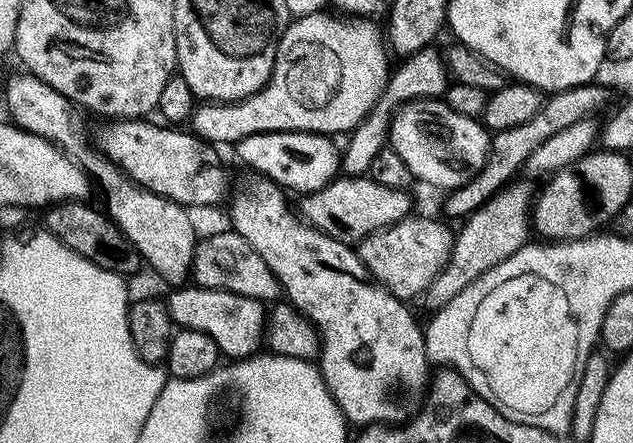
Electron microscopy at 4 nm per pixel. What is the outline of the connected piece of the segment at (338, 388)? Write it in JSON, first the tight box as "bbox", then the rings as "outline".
{"bbox":[231,175,430,427],"outline":[[[259,175],[249,176],[249,181],[244,185],[244,193],[240,193],[236,198],[233,196],[232,201],[232,225],[231,232],[242,235],[242,239],[246,239],[246,243],[250,243],[250,247],[254,247],[254,251],[258,251],[258,255],[262,255],[262,259],[266,259],[266,264],[270,266],[270,271],[274,271],[274,275],[278,279],[283,296],[290,302],[292,308],[297,309],[302,316],[308,318],[316,327],[316,332],[320,334],[320,356],[318,358],[318,368],[320,374],[324,376],[326,387],[330,391],[330,395],[338,403],[338,407],[344,412],[345,421],[356,427],[366,425],[391,425],[399,427],[409,420],[413,415],[420,412],[426,404],[428,396],[428,386],[430,384],[430,362],[426,355],[426,347],[424,346],[424,331],[421,322],[416,322],[412,318],[412,313],[407,309],[405,302],[392,294],[385,285],[380,285],[371,273],[362,263],[359,252],[353,246],[342,243],[338,239],[334,239],[330,235],[326,235],[322,231],[318,231],[312,224],[301,219],[288,206],[285,190],[280,186],[268,180],[266,177]]]}

